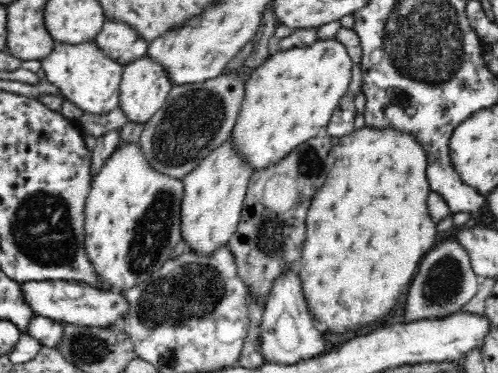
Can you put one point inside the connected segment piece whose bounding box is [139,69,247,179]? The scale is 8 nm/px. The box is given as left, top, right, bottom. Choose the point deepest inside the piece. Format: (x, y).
(195, 119)

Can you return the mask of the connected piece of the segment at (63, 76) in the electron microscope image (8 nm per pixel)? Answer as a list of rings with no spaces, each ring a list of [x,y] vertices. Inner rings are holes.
[[[96,40],[70,44],[55,41],[54,48],[41,60],[41,68],[47,80],[62,89],[63,98],[70,99],[84,112],[104,118],[106,114],[119,107],[120,84],[124,65],[114,60],[98,46]]]

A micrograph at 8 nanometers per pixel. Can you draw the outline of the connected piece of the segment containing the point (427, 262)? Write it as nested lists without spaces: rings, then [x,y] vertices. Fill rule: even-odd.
[[[454,240],[438,243],[422,259],[408,292],[408,318],[437,319],[452,315],[476,294],[481,278],[469,263],[468,253]]]

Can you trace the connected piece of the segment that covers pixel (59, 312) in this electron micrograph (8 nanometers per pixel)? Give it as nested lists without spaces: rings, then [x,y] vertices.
[[[24,281],[19,283],[19,292],[34,315],[80,326],[107,327],[120,322],[127,307],[120,292],[100,292],[74,281]]]

